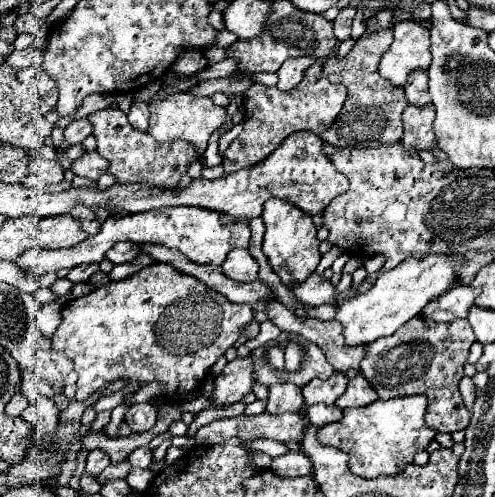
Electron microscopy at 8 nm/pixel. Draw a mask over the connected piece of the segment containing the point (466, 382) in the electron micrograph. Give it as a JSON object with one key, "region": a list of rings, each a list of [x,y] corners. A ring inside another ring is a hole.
{"region":[[[464,376],[459,384],[459,391],[464,400],[464,404],[469,410],[470,416],[472,415],[473,404],[475,401],[475,389],[476,386],[472,378]]]}

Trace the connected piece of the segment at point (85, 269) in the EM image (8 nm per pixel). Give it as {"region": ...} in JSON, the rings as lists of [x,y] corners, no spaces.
{"region":[[[83,264],[83,266],[79,266],[79,268],[69,270],[67,278],[69,278],[73,284],[77,284],[77,282],[87,282],[97,270],[99,270],[99,266],[95,266],[95,264]]]}

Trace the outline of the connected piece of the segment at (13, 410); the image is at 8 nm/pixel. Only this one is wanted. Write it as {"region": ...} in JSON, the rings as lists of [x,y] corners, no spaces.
{"region":[[[17,392],[17,394],[9,400],[9,404],[5,406],[5,412],[11,414],[11,416],[19,416],[19,412],[23,412],[25,406],[27,406],[27,398],[25,398],[21,392]]]}

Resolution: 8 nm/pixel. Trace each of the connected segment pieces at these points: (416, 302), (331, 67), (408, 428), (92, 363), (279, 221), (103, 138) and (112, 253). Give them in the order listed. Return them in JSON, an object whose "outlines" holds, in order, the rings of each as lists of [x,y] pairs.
{"outlines":[[[[431,254],[421,260],[407,258],[403,264],[391,272],[383,272],[371,290],[357,294],[337,306],[335,320],[343,326],[343,336],[347,346],[365,346],[381,336],[391,336],[407,320],[419,316],[421,308],[443,292],[451,290],[455,284],[455,270],[459,270],[463,258],[457,254]]],[[[375,32],[375,36],[361,36],[353,50],[345,58],[329,58],[323,64],[323,74],[329,82],[343,84],[347,88],[347,100],[337,116],[335,124],[321,136],[325,142],[337,148],[373,148],[379,144],[395,144],[403,136],[401,114],[409,106],[403,88],[387,84],[379,74],[379,60],[389,50],[393,32]]],[[[405,396],[387,402],[373,402],[363,408],[349,408],[343,420],[319,428],[321,444],[339,448],[349,454],[349,470],[361,478],[395,476],[413,462],[417,452],[423,452],[435,438],[437,430],[427,428],[427,396]]],[[[153,262],[121,282],[109,282],[81,298],[71,300],[63,308],[61,316],[63,320],[51,340],[53,348],[63,350],[75,364],[75,372],[79,374],[75,394],[77,400],[89,398],[89,392],[99,390],[111,380],[139,380],[141,384],[157,380],[165,384],[165,396],[179,402],[185,392],[201,386],[203,378],[209,374],[209,368],[239,340],[241,330],[253,320],[255,312],[249,304],[229,302],[225,296],[219,296],[219,292],[207,288],[193,276],[175,270],[171,264]]],[[[267,200],[263,208],[263,222],[265,222],[265,238],[263,238],[263,254],[267,256],[273,272],[281,278],[287,288],[293,284],[303,282],[319,264],[319,240],[317,228],[313,226],[311,216],[303,216],[299,208],[287,204],[285,200]]],[[[119,108],[97,110],[97,114],[89,114],[89,122],[97,138],[97,152],[109,160],[111,164],[109,174],[113,174],[121,184],[149,182],[155,186],[175,188],[179,184],[179,178],[187,174],[187,164],[195,160],[195,150],[187,148],[187,144],[183,142],[161,144],[155,142],[155,138],[149,136],[147,132],[131,128],[131,124],[127,122],[127,114],[123,114]]],[[[113,244],[109,250],[107,250],[107,260],[113,262],[113,264],[123,264],[123,262],[131,262],[135,260],[139,254],[139,244]]]]}

